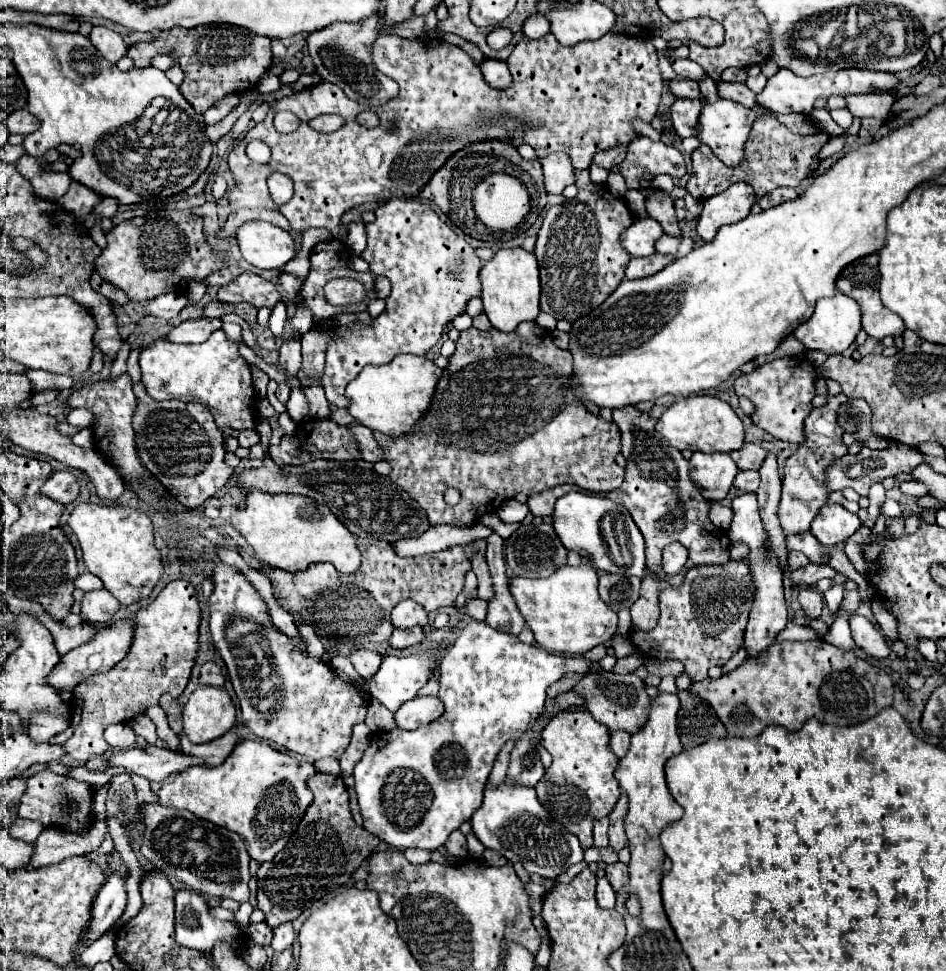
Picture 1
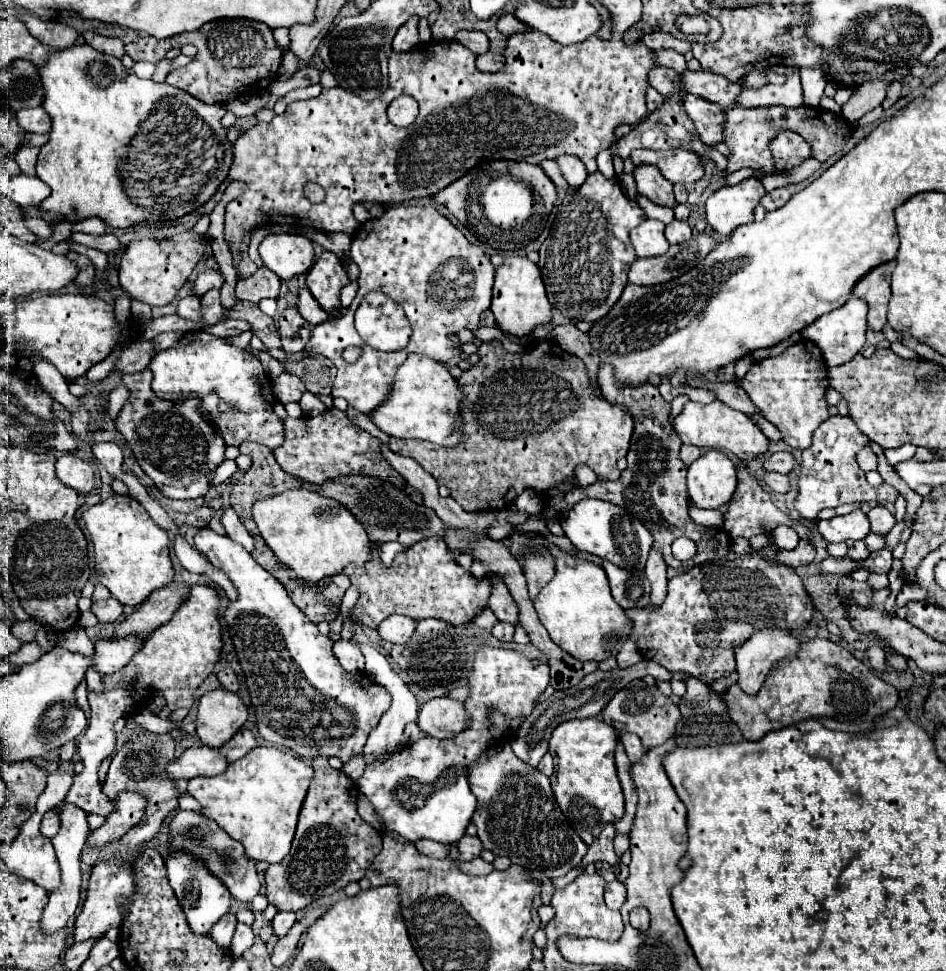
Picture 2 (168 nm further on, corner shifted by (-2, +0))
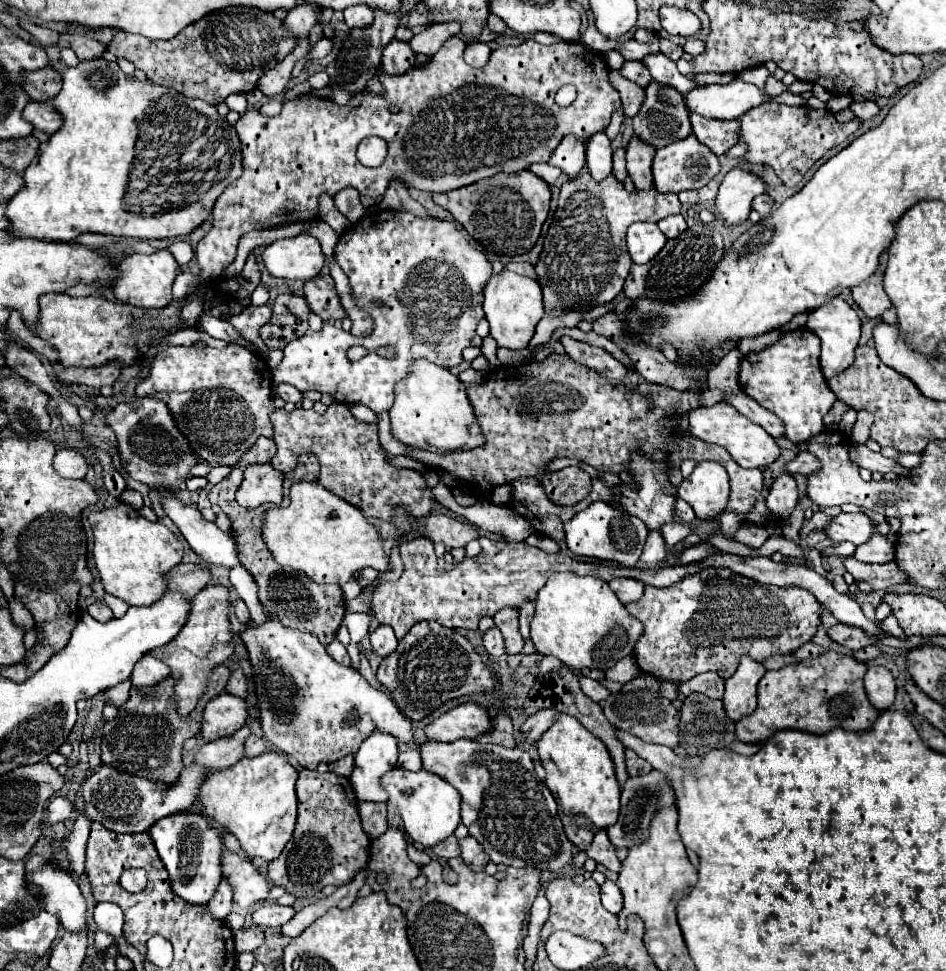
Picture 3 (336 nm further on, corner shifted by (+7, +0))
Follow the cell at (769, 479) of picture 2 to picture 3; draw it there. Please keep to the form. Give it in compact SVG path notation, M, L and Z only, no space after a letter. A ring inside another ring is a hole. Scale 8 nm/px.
M780 475L774 479L769 496L766 498L766 506L776 519L786 519L798 501L796 493L796 481L792 475Z

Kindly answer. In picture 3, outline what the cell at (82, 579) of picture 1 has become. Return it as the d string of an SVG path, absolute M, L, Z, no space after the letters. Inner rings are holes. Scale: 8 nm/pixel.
M104 595L100 601L108 603L112 609L114 609L114 617L122 617L126 611L128 611L128 605L122 601L122 599L116 599L112 595Z

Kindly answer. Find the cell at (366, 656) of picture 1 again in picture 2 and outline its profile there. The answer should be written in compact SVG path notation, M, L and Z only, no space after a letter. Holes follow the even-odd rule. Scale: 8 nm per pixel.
M341 639L333 645L333 651L335 651L335 657L339 659L339 663L345 671L349 671L349 673L363 673L365 671L363 655L353 641Z

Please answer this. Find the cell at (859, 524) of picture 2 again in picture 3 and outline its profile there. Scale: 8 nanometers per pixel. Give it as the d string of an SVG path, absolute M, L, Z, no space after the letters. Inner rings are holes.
M840 513L824 527L824 531L834 543L852 541L854 545L862 545L872 535L872 519L866 513Z

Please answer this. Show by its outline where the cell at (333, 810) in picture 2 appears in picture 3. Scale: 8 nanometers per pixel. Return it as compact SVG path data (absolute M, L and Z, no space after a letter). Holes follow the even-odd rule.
M302 769L296 781L298 819L292 839L282 855L268 865L270 883L282 887L294 897L312 897L326 885L348 885L370 859L370 837L364 833L358 817L358 799L350 779L336 773L318 773Z

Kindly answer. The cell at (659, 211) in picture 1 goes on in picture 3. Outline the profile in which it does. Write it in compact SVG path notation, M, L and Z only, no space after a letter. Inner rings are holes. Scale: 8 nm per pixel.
M632 137L630 145L626 147L626 169L630 179L634 181L638 191L646 191L654 187L652 179L652 157L654 157L654 147L642 143L638 137Z

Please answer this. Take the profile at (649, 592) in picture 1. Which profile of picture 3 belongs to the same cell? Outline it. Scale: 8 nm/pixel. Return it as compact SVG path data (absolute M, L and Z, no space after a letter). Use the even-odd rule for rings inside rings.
M650 531L646 547L644 547L642 557L640 557L640 563L662 563L664 559L666 559L664 539L656 531Z

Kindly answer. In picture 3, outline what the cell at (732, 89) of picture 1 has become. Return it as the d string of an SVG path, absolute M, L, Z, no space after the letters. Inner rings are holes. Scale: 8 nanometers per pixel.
M658 53L658 55L648 55L642 63L650 69L650 75L652 75L654 81L678 89L678 93L682 93L684 97L686 97L692 89L700 87L694 79L682 75L682 73L676 69L676 63L674 63L672 59L668 59L668 57L664 57L662 53Z

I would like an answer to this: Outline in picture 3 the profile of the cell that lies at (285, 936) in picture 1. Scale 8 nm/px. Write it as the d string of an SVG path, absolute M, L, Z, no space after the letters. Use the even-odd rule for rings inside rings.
M266 903L264 907L260 907L260 909L256 909L252 913L252 919L260 927L280 929L292 915L294 915L294 909L292 907L280 907L276 903Z

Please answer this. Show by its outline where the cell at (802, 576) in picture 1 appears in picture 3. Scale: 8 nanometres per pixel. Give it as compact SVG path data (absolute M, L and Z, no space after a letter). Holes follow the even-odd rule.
M846 557L842 563L856 581L866 581L876 589L888 589L890 585L906 581L906 575L896 567L894 561L878 565L878 563L864 563L854 557Z

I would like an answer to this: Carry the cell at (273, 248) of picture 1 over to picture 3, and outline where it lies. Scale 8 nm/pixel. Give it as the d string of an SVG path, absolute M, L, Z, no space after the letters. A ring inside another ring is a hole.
M302 233L290 239L278 239L262 251L264 267L272 277L308 281L322 271L324 255L320 243Z

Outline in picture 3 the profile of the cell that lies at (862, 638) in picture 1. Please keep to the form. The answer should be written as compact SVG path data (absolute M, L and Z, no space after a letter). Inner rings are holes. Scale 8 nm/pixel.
M868 667L866 675L864 675L864 687L868 693L868 699L880 709L888 709L894 701L896 695L896 683L892 673L886 667Z

